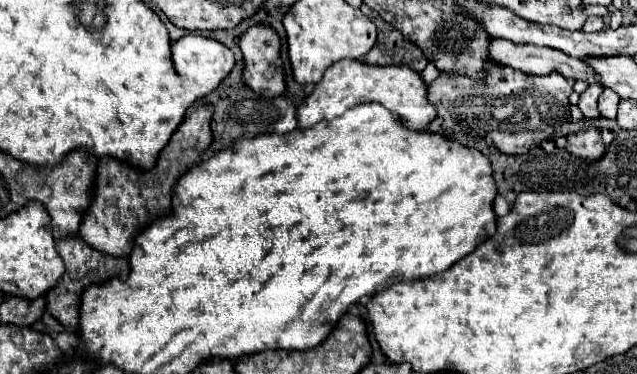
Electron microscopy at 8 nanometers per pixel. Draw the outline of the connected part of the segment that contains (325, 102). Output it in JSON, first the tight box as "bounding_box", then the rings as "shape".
{"bounding_box":[297,58,437,130],"shape":[[[343,58],[325,70],[323,80],[315,86],[311,96],[307,96],[305,102],[297,108],[299,128],[315,126],[321,120],[333,120],[341,116],[345,110],[363,102],[383,104],[387,110],[397,114],[405,126],[417,128],[417,130],[425,130],[427,124],[437,116],[435,106],[427,100],[427,84],[423,82],[419,72],[411,70],[405,64],[371,66],[359,60]]]}

